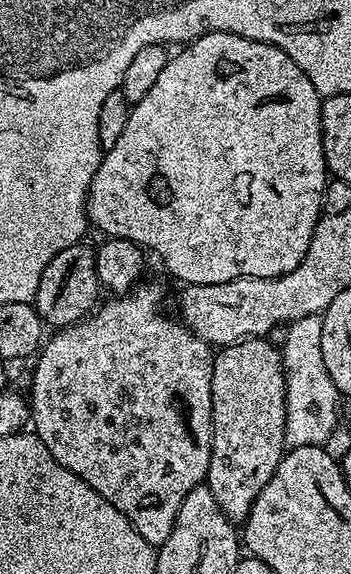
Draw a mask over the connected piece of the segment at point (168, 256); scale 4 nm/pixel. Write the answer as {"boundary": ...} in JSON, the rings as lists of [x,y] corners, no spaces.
{"boundary":[[[208,32],[205,36],[200,36],[197,40],[193,40],[181,47],[177,54],[169,55],[166,66],[162,66],[162,74],[158,74],[158,78],[154,81],[154,86],[150,86],[148,93],[142,97],[142,102],[131,105],[128,117],[126,118],[126,126],[122,130],[122,134],[118,138],[118,142],[114,142],[114,146],[110,146],[100,158],[100,165],[94,174],[94,178],[90,182],[90,190],[88,191],[88,222],[93,229],[97,228],[100,232],[105,232],[105,237],[114,240],[129,240],[140,245],[141,248],[152,252],[168,267],[168,272],[172,276],[177,276],[181,280],[181,285],[190,284],[217,284],[218,282],[230,282],[234,278],[279,278],[290,274],[294,270],[294,266],[298,266],[298,262],[302,262],[302,258],[306,254],[306,250],[310,246],[310,238],[316,229],[316,223],[322,215],[322,206],[324,202],[324,191],[330,181],[330,173],[326,166],[326,158],[322,150],[322,122],[320,121],[320,105],[322,98],[318,94],[318,90],[314,90],[314,82],[310,82],[310,78],[306,78],[306,74],[302,70],[298,70],[298,66],[280,49],[273,44],[267,44],[261,40],[251,40],[250,38],[242,38],[238,34],[230,34],[229,32]]]}

